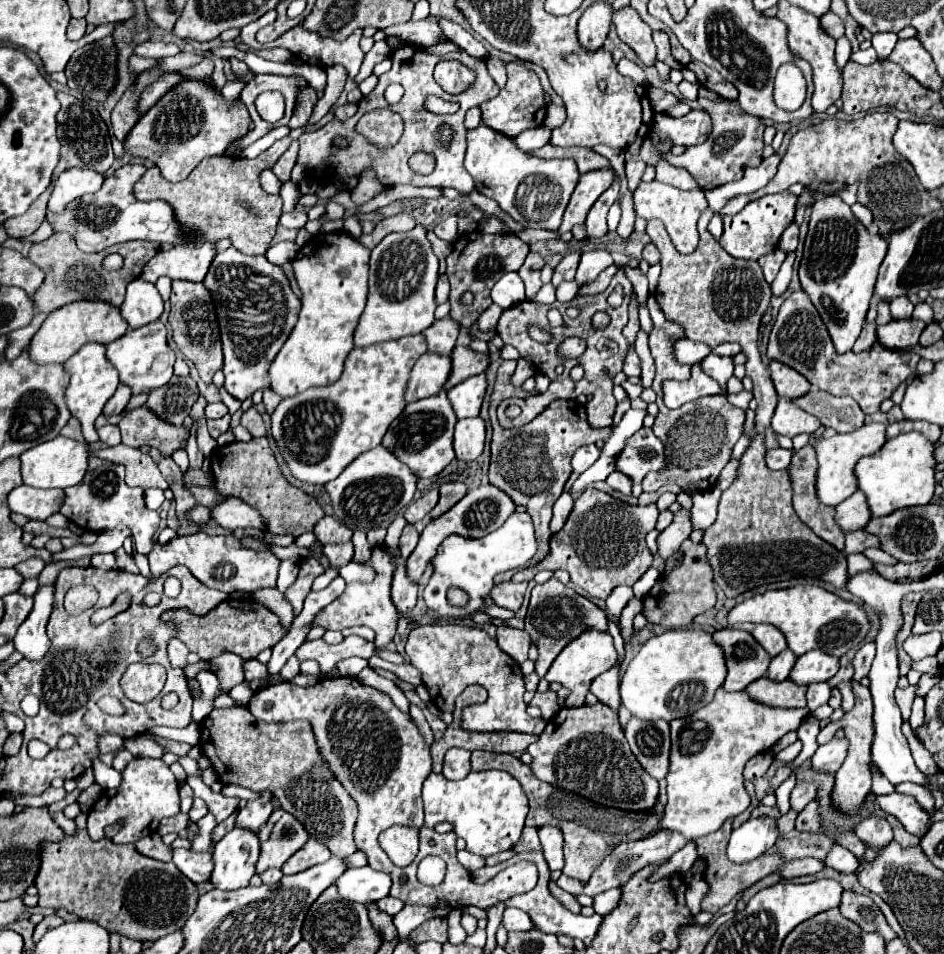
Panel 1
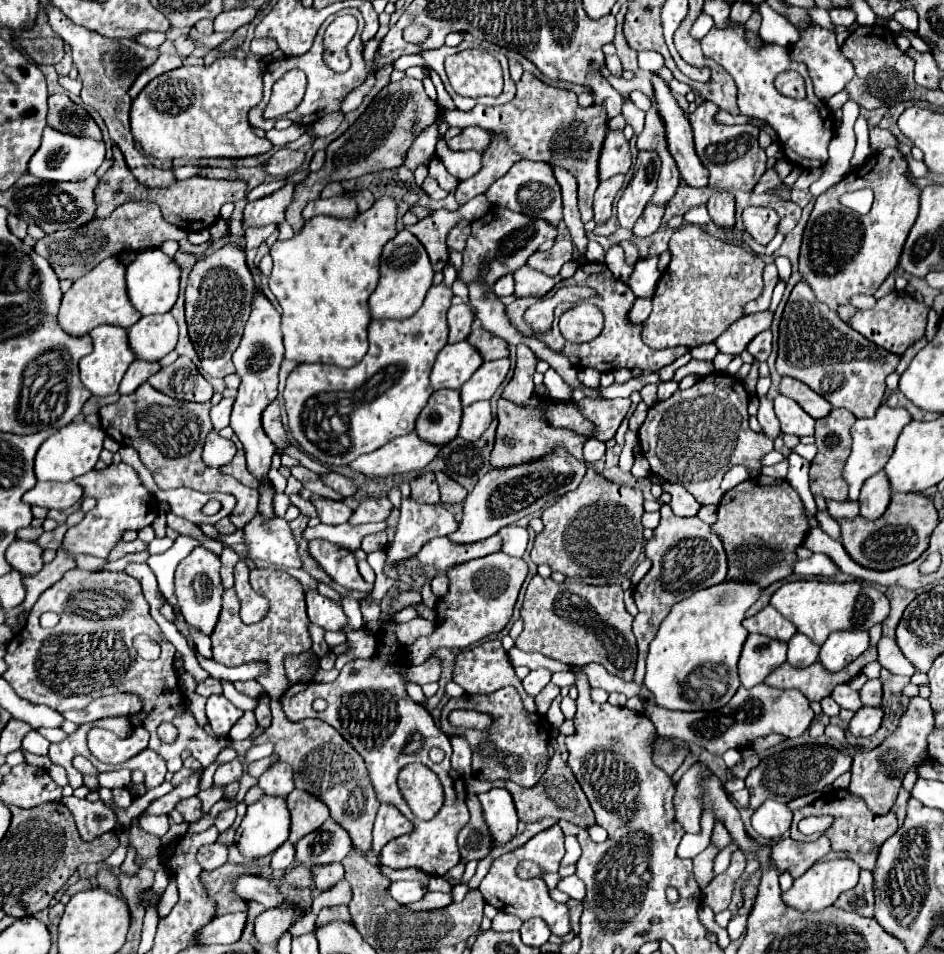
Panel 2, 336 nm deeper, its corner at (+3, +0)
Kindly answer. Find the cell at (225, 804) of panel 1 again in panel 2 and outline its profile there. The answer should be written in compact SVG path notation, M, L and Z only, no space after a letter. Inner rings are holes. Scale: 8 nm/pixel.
M228 808L228 810L220 812L218 818L216 818L216 828L218 828L218 832L228 830L228 828L234 824L234 818L236 818L236 808Z

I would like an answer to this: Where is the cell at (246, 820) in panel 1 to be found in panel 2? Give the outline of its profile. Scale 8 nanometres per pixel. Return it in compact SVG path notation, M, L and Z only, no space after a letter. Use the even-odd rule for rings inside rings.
M278 762L260 776L258 786L268 796L288 796L294 790L294 770L286 762Z

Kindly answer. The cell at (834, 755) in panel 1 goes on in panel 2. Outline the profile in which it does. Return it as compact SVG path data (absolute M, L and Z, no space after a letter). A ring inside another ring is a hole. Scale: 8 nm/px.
M864 706L854 714L848 730L852 732L852 736L872 736L880 728L882 718L884 718L882 706L876 706L876 708Z

